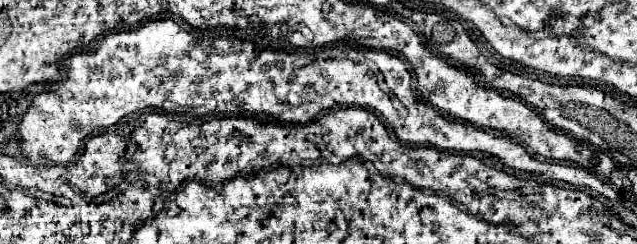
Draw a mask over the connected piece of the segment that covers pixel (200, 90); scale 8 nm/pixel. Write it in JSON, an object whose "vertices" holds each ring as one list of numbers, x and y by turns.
{"vertices":[[160,19,150,21,140,29,122,31,122,33,110,33,104,35,96,49,70,55,64,59,64,77,58,81,58,89,44,91,32,99,32,105,28,107,18,131,22,141,22,155,30,159,32,165,40,165,42,157,48,161,54,161,56,165,66,165,72,161,76,151,80,149,82,141,94,131,102,131,106,127,112,127,120,117,140,111,140,109,162,109,178,115,268,115,274,119,280,119,280,123,308,123,324,109,332,109,336,105,360,105,368,107,374,113,380,113,390,127,394,129,396,137,408,143,418,145,434,145,438,149,456,149,456,151,486,151,490,155,498,155,504,165,518,169,518,171,538,171,544,173,550,179,564,181,570,185,584,185,598,195,604,195,608,199,618,199,618,191,612,189,612,185,600,181,592,173,578,169,578,167,566,167,560,163,544,163,534,161,526,149,506,137,496,137,492,133,486,133,478,127,464,125,452,119,446,119,442,113,434,111,432,107,418,103,412,97,410,87,410,73,404,65,404,61,392,53,386,51,366,51,366,49,354,49,345,43,329,44,318,53,284,53,284,51,272,51,272,49,260,49,254,47,256,42,243,41,236,37,194,37,192,33,184,31,178,23,172,19]]}

